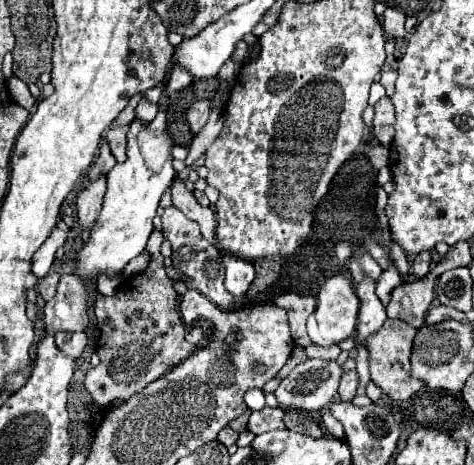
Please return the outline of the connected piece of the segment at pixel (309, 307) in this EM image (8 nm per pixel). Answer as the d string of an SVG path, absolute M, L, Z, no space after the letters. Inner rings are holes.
M286 292L286 294L276 298L276 306L282 306L288 310L290 330L292 330L294 342L304 346L304 348L310 346L312 340L306 334L306 320L316 310L316 298L314 296L302 296L296 292Z

